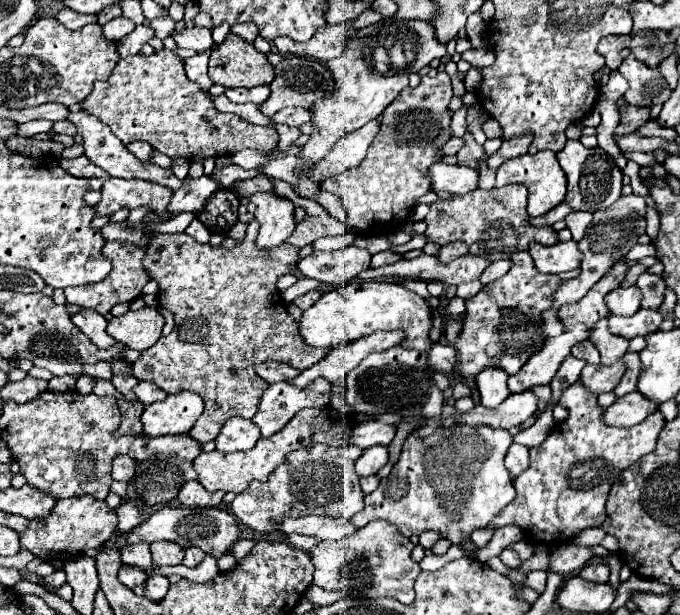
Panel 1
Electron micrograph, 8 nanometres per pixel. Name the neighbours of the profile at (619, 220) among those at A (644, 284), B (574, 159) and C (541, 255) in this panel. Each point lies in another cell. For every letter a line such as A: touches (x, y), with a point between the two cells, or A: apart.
A: apart
B: touches (609, 206)
C: touches (581, 254)

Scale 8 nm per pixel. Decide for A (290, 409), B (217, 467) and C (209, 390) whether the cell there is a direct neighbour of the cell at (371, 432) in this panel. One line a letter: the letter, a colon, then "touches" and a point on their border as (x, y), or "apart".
A: apart
B: touches (350, 433)
C: apart

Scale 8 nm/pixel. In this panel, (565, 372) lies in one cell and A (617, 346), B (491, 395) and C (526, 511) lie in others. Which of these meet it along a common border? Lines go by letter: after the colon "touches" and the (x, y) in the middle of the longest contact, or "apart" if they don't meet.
A: apart
B: apart
C: touches (566, 389)

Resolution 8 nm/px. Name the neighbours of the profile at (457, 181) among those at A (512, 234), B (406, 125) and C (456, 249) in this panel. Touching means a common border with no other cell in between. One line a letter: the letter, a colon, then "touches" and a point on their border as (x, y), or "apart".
A: touches (464, 193)
B: touches (428, 173)
C: apart

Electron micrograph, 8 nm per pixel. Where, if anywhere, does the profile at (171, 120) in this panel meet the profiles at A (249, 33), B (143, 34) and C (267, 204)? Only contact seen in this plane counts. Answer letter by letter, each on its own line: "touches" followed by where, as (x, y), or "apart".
A: apart
B: touches (129, 55)
C: apart

